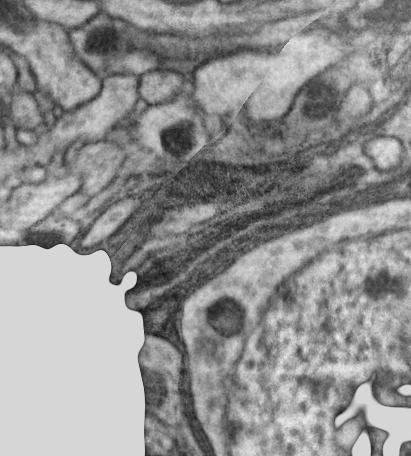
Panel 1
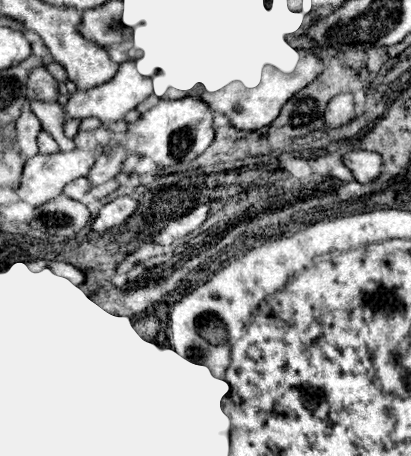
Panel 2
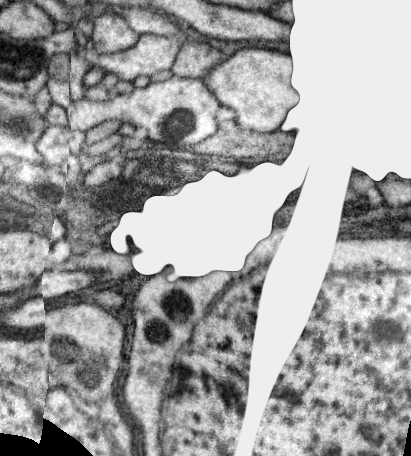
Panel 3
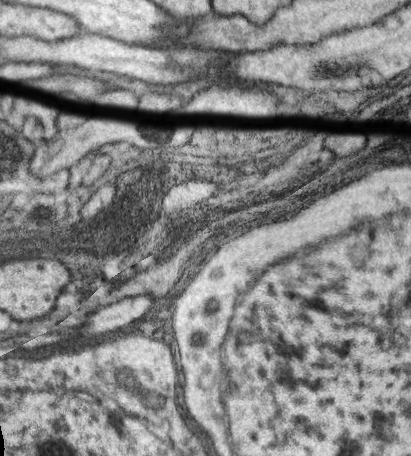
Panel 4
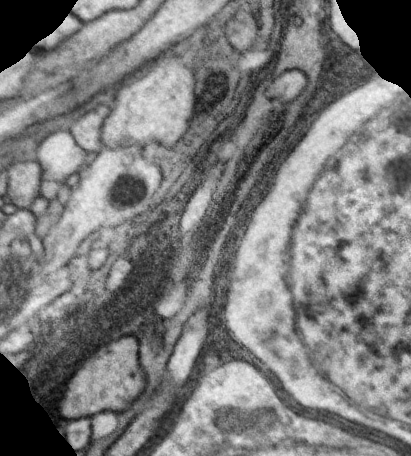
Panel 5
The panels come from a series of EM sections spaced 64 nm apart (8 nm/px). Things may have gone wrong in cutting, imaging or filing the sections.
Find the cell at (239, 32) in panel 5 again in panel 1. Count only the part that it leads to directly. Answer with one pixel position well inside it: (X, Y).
(357, 102)

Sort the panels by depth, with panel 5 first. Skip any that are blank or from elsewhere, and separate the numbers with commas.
5, 4, 3, 2, 1

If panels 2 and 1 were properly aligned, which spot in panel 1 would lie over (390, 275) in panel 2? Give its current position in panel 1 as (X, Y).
(394, 265)

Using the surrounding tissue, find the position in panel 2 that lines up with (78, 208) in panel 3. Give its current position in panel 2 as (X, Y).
(92, 251)

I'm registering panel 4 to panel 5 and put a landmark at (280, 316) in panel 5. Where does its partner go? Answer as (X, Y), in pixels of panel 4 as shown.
(215, 326)

